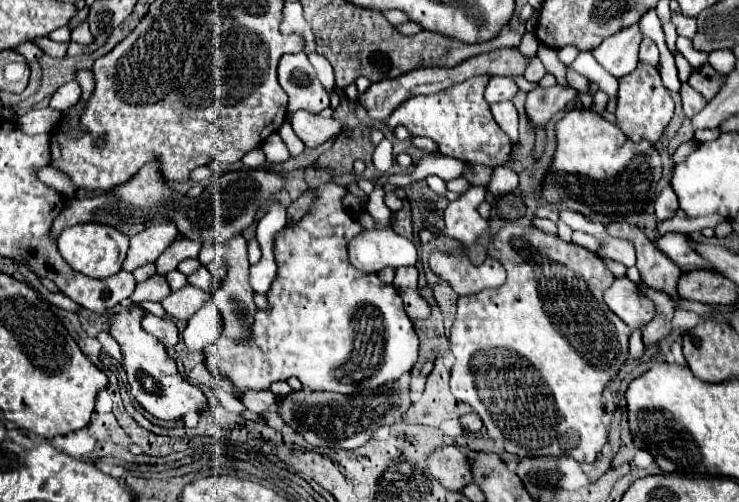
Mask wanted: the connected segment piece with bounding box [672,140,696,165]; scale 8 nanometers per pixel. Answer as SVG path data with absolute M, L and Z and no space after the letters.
M694 140L682 143L672 156L674 164L676 165L683 162L687 158L687 156L694 150L695 146L696 143Z

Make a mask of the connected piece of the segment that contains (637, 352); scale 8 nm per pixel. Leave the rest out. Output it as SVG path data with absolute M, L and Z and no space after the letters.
M634 329L632 335L630 335L630 355L634 359L640 359L644 355L644 343L642 343L642 337L640 337L640 329Z

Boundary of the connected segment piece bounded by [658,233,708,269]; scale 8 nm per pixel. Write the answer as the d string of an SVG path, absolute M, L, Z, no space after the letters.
M666 233L664 237L658 239L658 247L678 265L678 267L686 267L686 265L698 265L702 269L708 267L708 263L690 247L686 235L682 233Z

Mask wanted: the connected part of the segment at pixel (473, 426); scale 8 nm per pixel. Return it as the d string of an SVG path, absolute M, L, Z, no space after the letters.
M476 413L462 415L462 417L460 417L460 425L462 425L464 431L468 431L468 433L478 433L478 431L482 429L482 421L478 419Z

